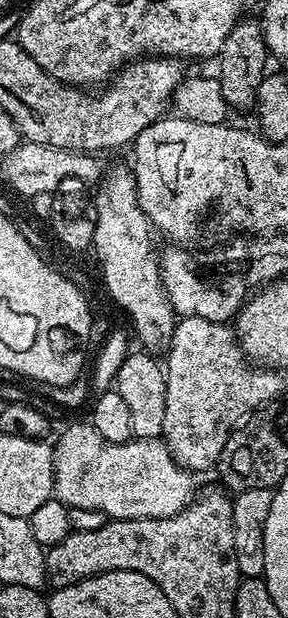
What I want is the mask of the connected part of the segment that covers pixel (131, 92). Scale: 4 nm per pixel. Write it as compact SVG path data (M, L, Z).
M137 58L104 86L109 88L99 89L100 96L91 96L88 93L91 91L63 84L43 72L40 75L40 114L32 114L32 130L18 131L27 143L79 150L84 154L100 154L103 148L131 145L147 124L161 119L159 108L173 99L173 92L185 79L186 72L180 69L180 64L176 58Z

